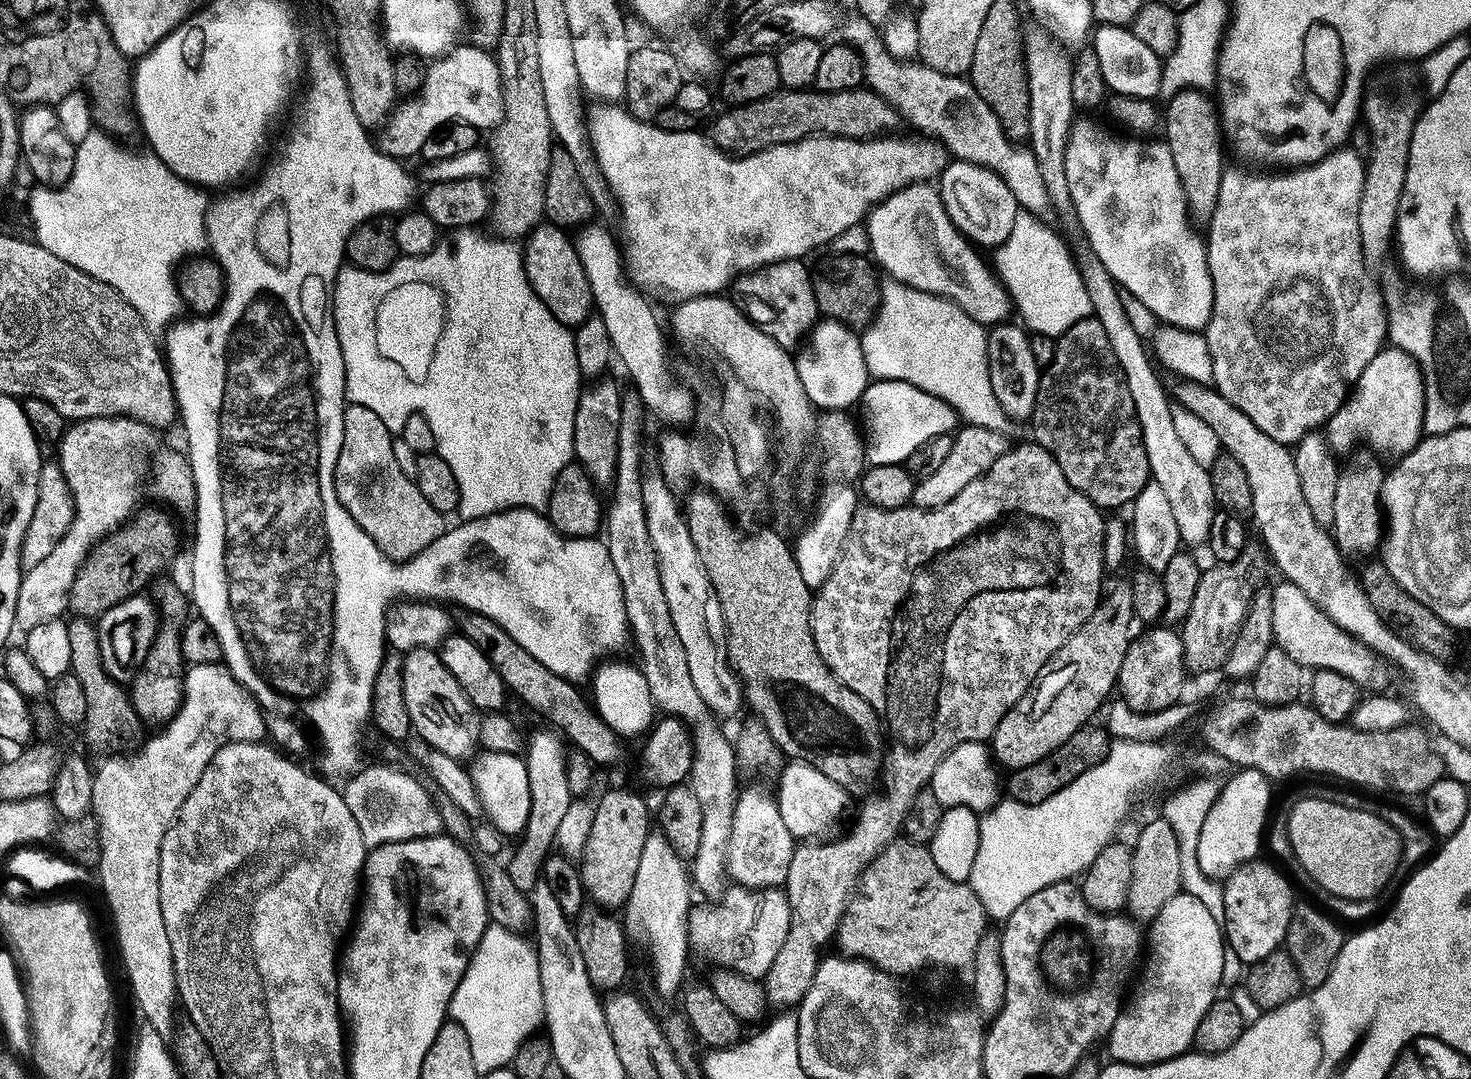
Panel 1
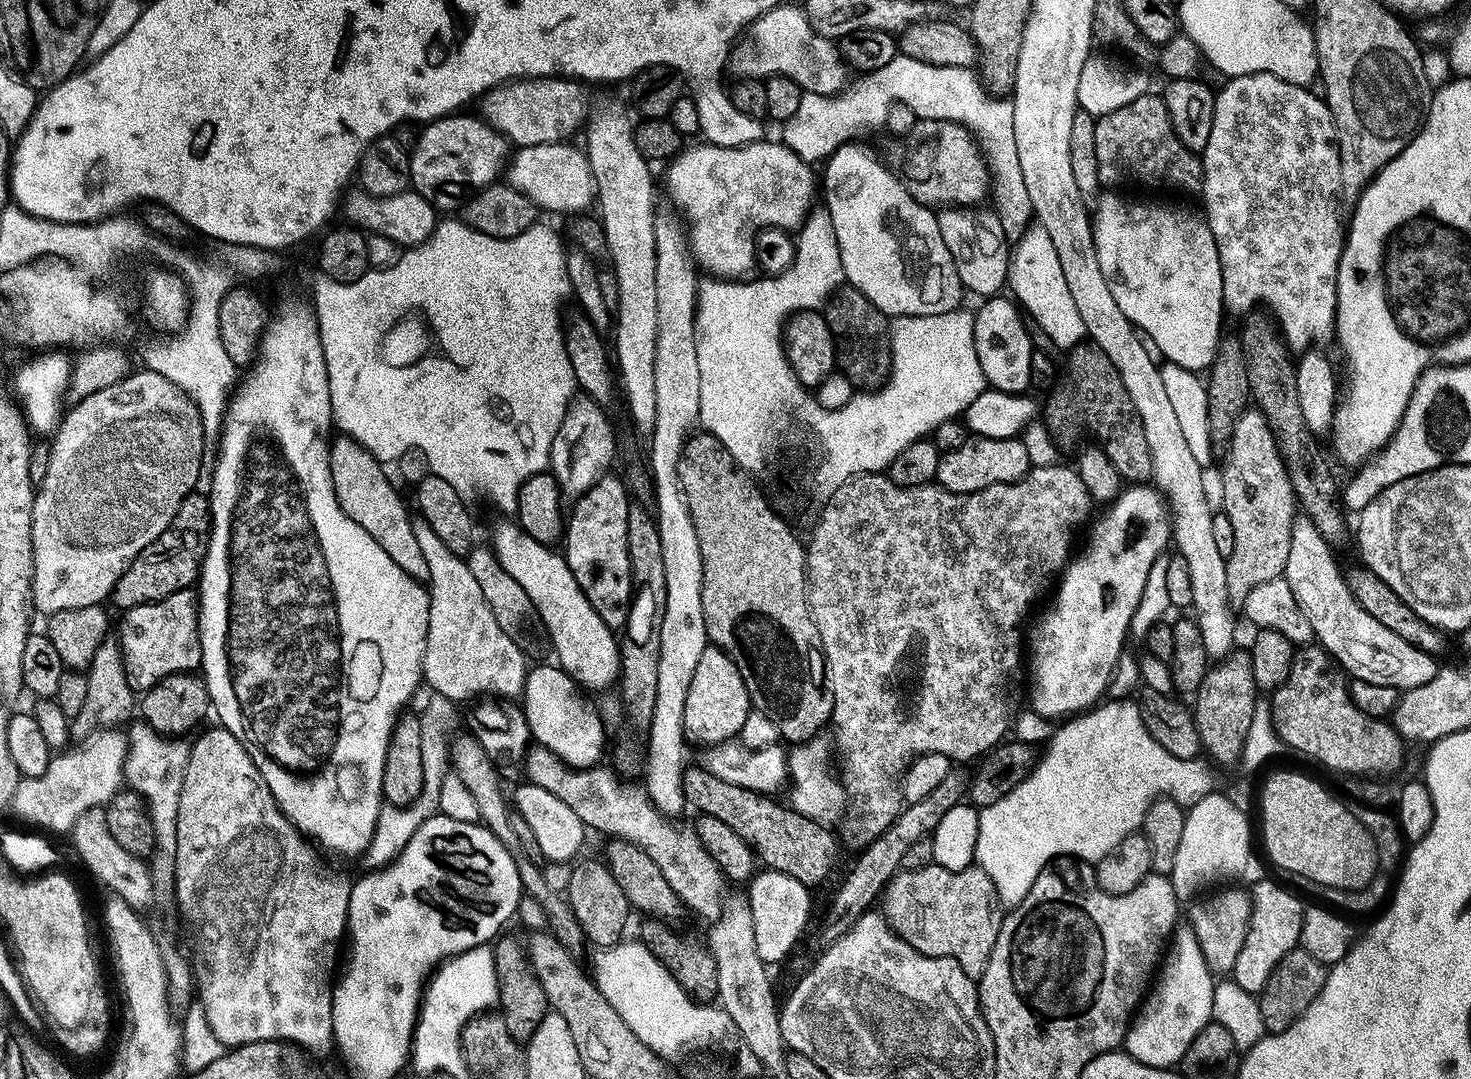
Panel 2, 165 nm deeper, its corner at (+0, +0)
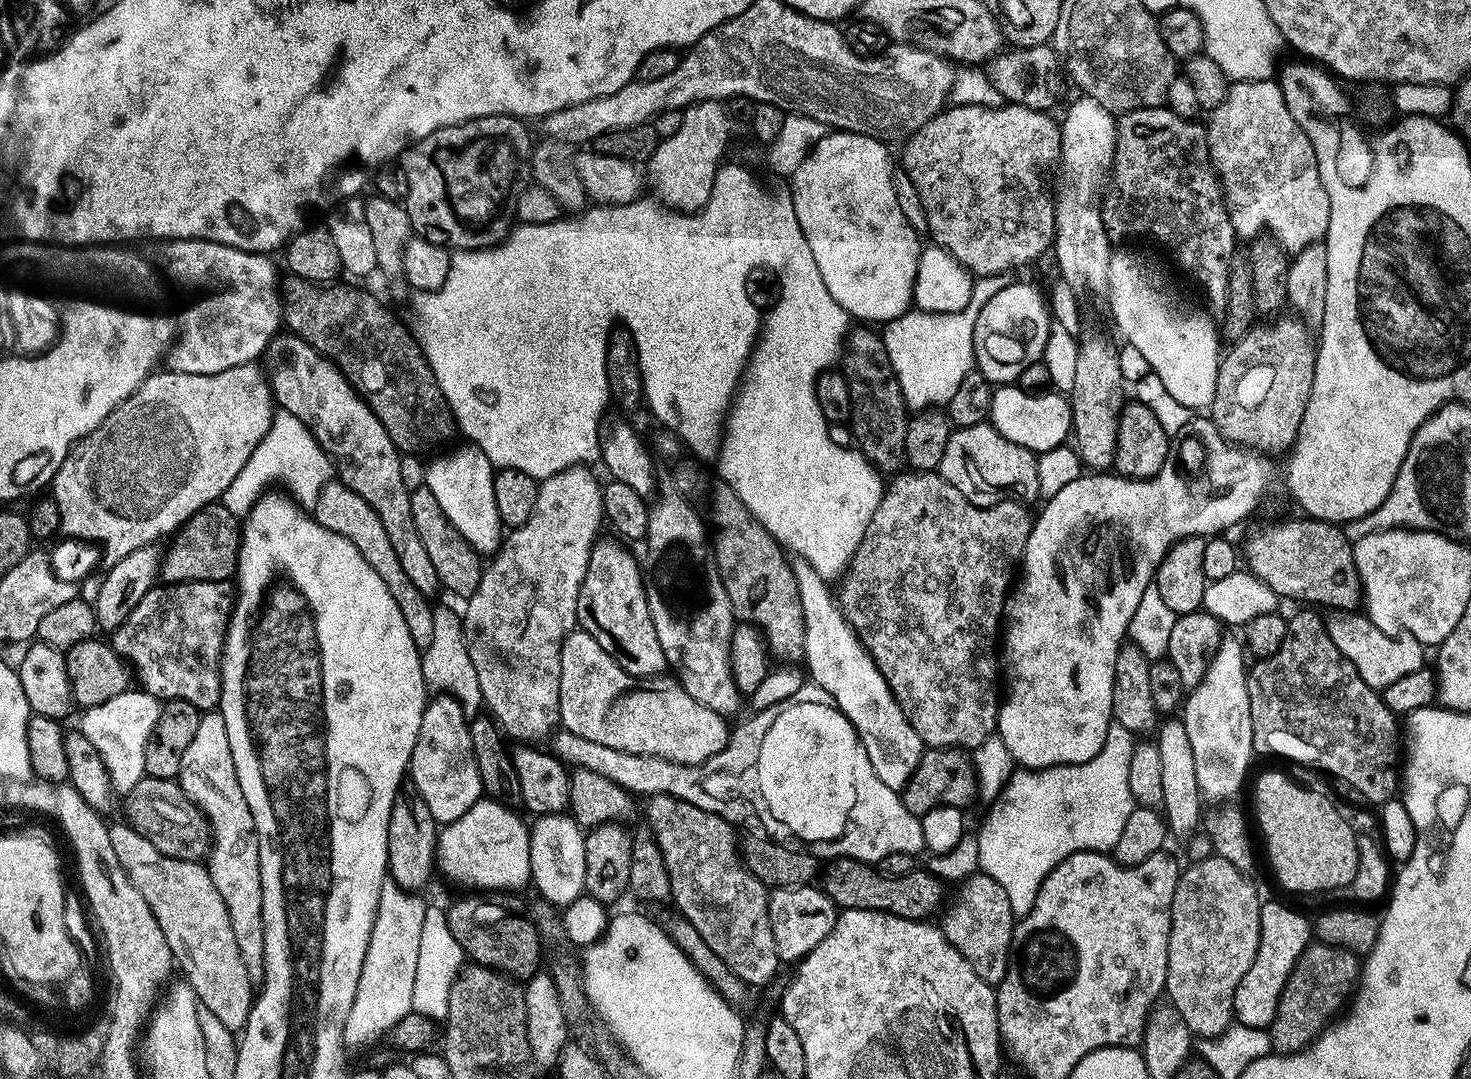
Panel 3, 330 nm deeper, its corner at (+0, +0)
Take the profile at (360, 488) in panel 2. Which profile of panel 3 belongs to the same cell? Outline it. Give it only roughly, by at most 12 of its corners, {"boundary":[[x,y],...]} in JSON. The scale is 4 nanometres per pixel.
{"boundary":[[339,479],[314,519],[354,542],[386,582],[417,648],[430,646],[433,605],[406,578],[382,518]]}

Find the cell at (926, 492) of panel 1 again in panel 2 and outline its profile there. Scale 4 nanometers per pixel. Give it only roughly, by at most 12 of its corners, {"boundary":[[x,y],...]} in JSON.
{"boundary":[[973,435],[943,453],[951,492],[1013,484],[1030,470],[1023,439]]}

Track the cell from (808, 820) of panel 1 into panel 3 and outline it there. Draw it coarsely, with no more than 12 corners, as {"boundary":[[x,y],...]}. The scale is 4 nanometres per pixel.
{"boundary":[[573,630],[559,723],[618,751],[698,765],[727,717],[673,675],[637,682]]}

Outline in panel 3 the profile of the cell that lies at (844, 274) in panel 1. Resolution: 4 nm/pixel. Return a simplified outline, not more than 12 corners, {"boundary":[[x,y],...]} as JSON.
{"boundary":[[872,326],[844,337],[854,444],[884,474],[906,464],[910,409]]}

